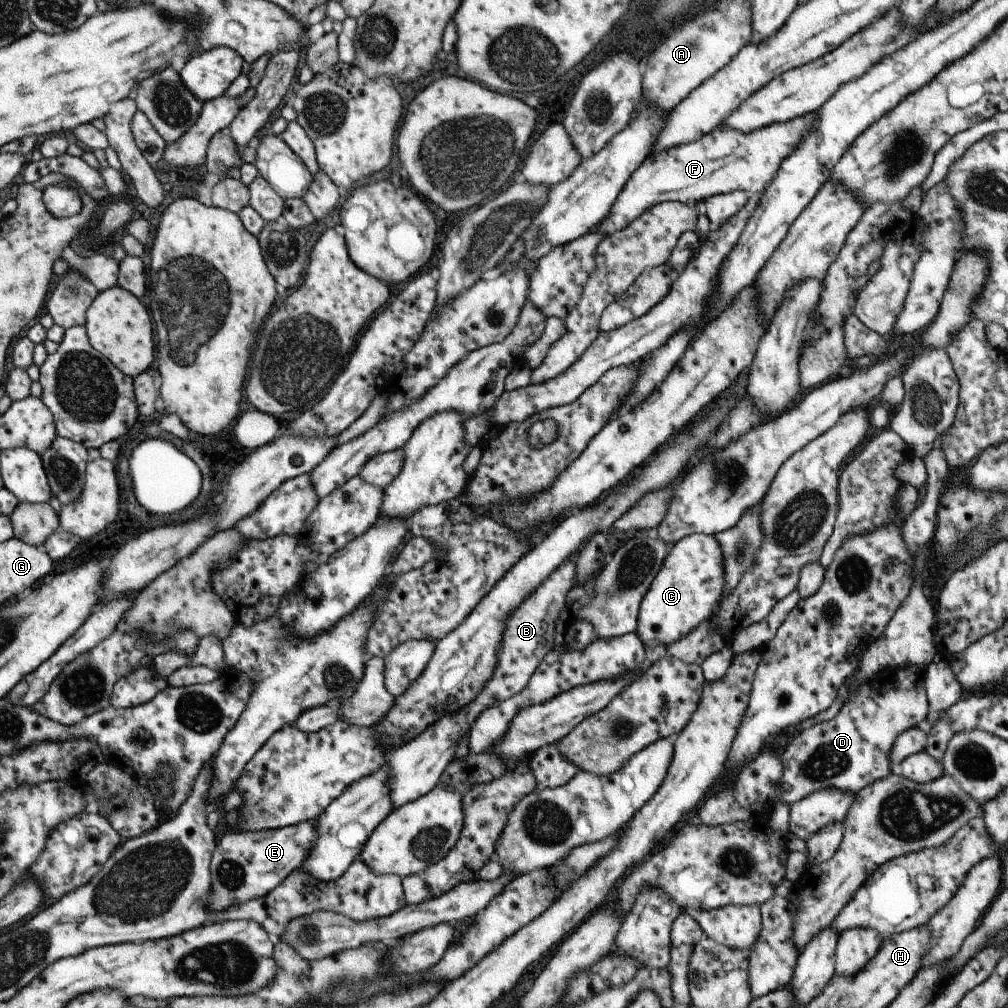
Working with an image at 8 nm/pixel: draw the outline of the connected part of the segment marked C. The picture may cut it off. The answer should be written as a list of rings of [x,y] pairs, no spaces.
[[[690,534],[672,544],[641,599],[636,618],[635,634],[643,645],[669,644],[692,631],[702,620],[711,618],[721,600],[723,586],[722,552],[712,535]]]

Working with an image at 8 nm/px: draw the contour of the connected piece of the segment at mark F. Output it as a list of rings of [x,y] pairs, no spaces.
[[[811,111],[746,133],[719,125],[690,143],[675,145],[653,156],[647,155],[631,176],[628,176],[610,211],[593,231],[599,231],[603,236],[610,235],[626,227],[650,206],[663,201],[691,207],[719,193],[762,193],[773,180],[780,162],[796,148],[796,144],[808,130],[808,125],[814,122],[815,116],[816,112]]]

